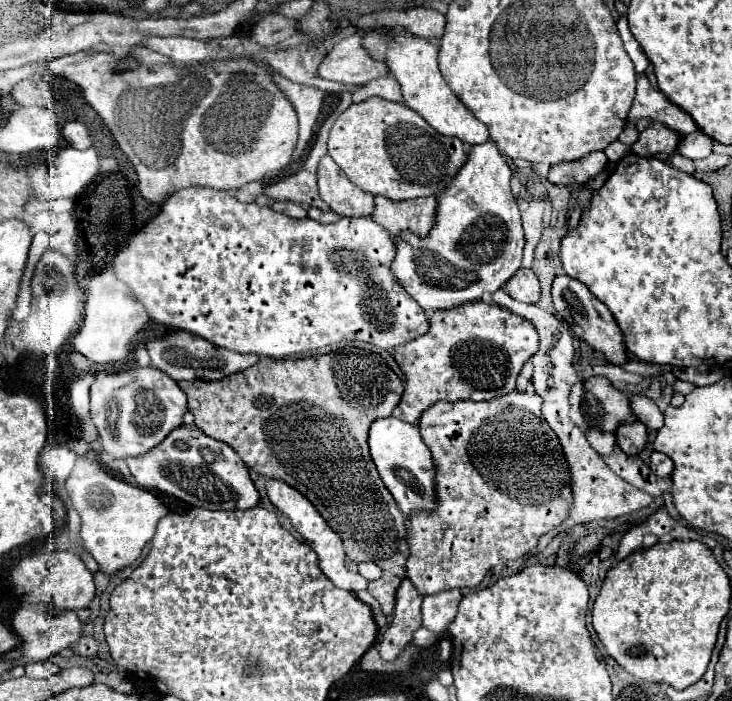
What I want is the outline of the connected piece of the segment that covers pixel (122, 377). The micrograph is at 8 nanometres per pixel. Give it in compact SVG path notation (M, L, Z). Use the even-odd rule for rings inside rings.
M135 367L117 375L99 373L91 385L91 417L99 429L103 449L115 459L141 457L181 425L187 397L179 385L159 369Z

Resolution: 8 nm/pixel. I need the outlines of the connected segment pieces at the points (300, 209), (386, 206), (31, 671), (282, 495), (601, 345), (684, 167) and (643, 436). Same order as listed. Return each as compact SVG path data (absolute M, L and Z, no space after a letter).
M275 201L271 205L277 213L285 213L287 217L293 217L293 219L305 219L307 217L307 209L299 203L291 203L291 201Z
M375 197L375 209L369 217L383 225L391 237L399 237L403 231L411 231L417 237L429 237L435 215L437 197L421 197L413 201L389 201L387 197Z
M39 661L39 663L27 663L25 665L25 673L27 677L35 677L35 679L45 679L51 677L59 671L59 667L53 661Z
M269 479L267 481L267 495L271 499L271 503L285 515L289 517L289 521L293 523L295 531L305 537L305 541L313 547L313 551L317 553L319 557L319 567L321 571L325 573L325 577L335 585L335 587L341 587L341 589L347 589L347 591L361 591L367 587L367 579L363 579L359 573L351 573L345 565L345 553L343 553L343 545L341 545L341 537L325 523L325 519L317 513L317 509L299 493L295 491L293 487L281 483L281 481L275 481L275 479Z
M567 275L557 277L553 281L553 305L555 305L557 313L569 323L571 331L581 341L585 341L593 351L601 353L605 357L605 361L609 361L613 365L619 365L619 367L629 363L629 355L627 355L627 345L625 345L623 333L621 333L619 325L615 323L611 311L597 297L593 297L593 293L583 283L579 283L577 279L571 279Z
M675 153L673 155L673 167L677 167L677 169L681 169L681 171L685 171L685 173L695 173L695 167L693 167L693 161L691 159L687 159L687 157L683 157L683 155L679 155L679 153Z
M635 421L631 425L621 425L615 431L615 437L617 437L617 445L621 447L623 453L637 455L639 451L643 451L643 447L647 443L647 427L641 421Z

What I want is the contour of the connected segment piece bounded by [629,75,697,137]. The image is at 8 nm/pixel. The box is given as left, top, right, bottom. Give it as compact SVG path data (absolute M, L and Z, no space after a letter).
M637 75L637 95L629 111L631 123L637 123L639 119L659 121L681 137L697 131L697 125L693 127L693 119L683 109L677 109L677 105L667 101L663 93L655 91L645 75Z

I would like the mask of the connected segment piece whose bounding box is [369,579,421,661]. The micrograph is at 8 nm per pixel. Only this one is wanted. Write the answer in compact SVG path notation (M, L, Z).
M403 579L395 595L395 609L393 609L389 625L377 601L371 601L369 607L373 611L379 631L387 627L377 643L379 653L385 661L393 661L405 649L405 645L413 639L413 633L421 627L421 595L411 585L411 581Z

